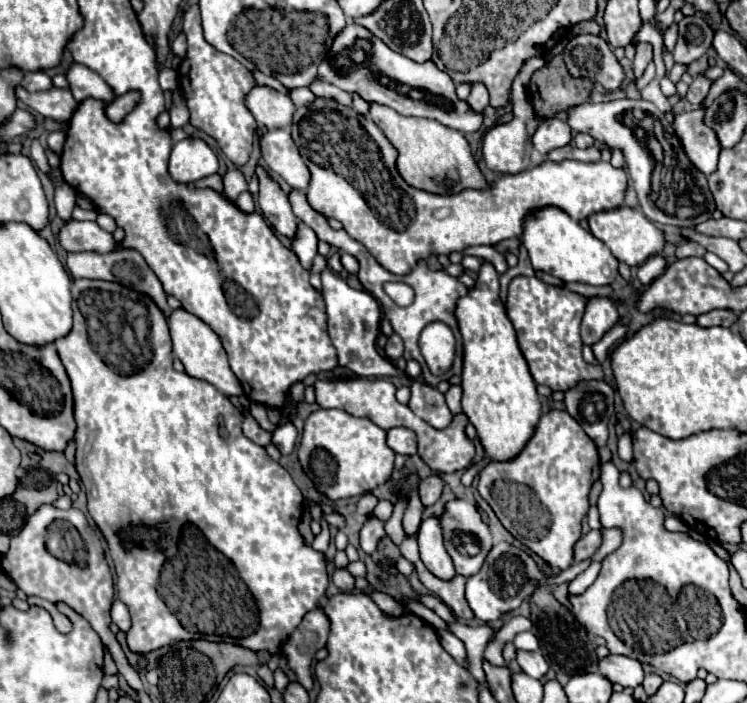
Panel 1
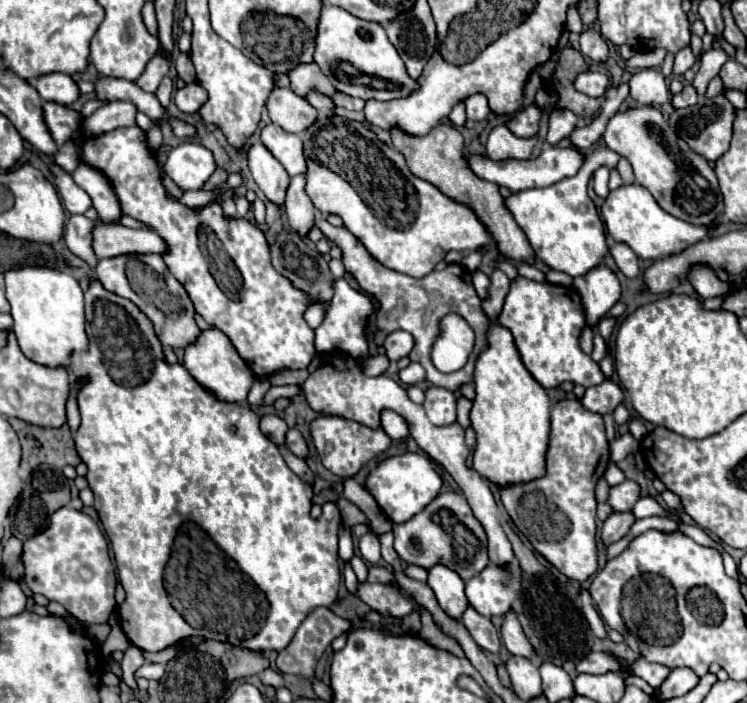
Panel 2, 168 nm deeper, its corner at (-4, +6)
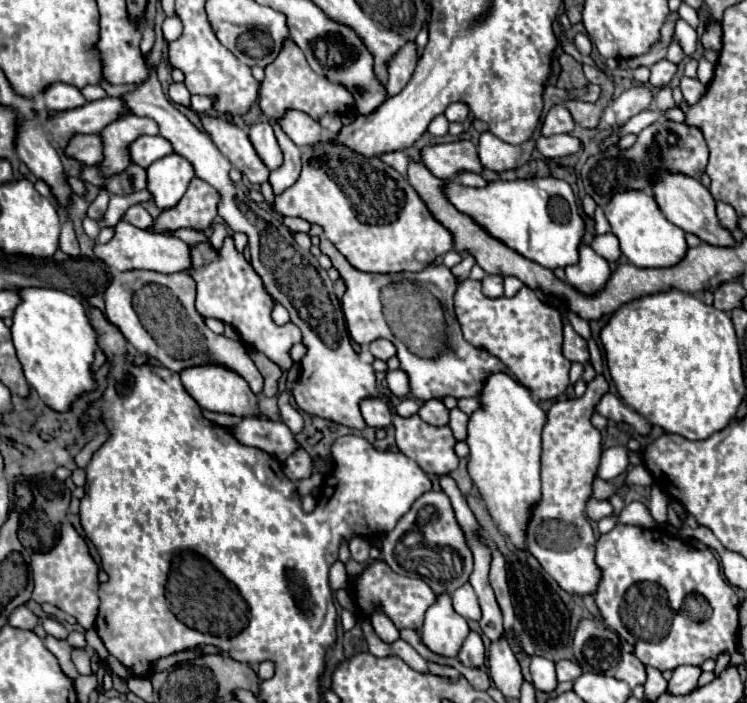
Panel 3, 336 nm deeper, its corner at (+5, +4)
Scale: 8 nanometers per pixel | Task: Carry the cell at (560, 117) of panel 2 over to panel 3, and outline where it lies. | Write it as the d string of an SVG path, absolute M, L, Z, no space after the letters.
M553 106L549 114L543 120L543 134L553 136L553 134L571 134L573 132L573 116L565 106Z

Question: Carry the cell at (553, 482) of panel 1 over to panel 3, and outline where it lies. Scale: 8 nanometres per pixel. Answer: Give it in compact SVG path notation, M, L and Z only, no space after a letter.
M597 376L587 384L583 398L555 402L543 428L543 498L533 508L529 520L527 550L571 596L595 594L601 580L601 568L595 564L595 536L585 516L585 500L591 496L591 486L601 460L599 430L591 424L591 414L605 392L607 382L603 376Z

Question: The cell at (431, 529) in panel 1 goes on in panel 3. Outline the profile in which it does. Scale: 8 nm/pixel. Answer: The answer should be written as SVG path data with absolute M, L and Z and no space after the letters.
M447 594L437 596L437 604L433 604L425 614L421 630L423 644L439 656L457 658L467 634L467 620L453 610L451 598Z

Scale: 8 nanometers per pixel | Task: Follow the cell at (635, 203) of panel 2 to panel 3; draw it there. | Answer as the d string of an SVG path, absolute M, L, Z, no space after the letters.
M621 192L605 206L611 232L619 238L621 254L639 268L667 268L683 260L687 252L685 232L671 224L659 210L655 198L647 192Z

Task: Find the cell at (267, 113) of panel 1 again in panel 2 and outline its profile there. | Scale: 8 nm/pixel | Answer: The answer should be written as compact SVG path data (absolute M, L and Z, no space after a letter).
M274 88L266 100L266 110L274 124L296 134L306 130L306 126L310 126L318 114L314 106L310 106L290 88Z

